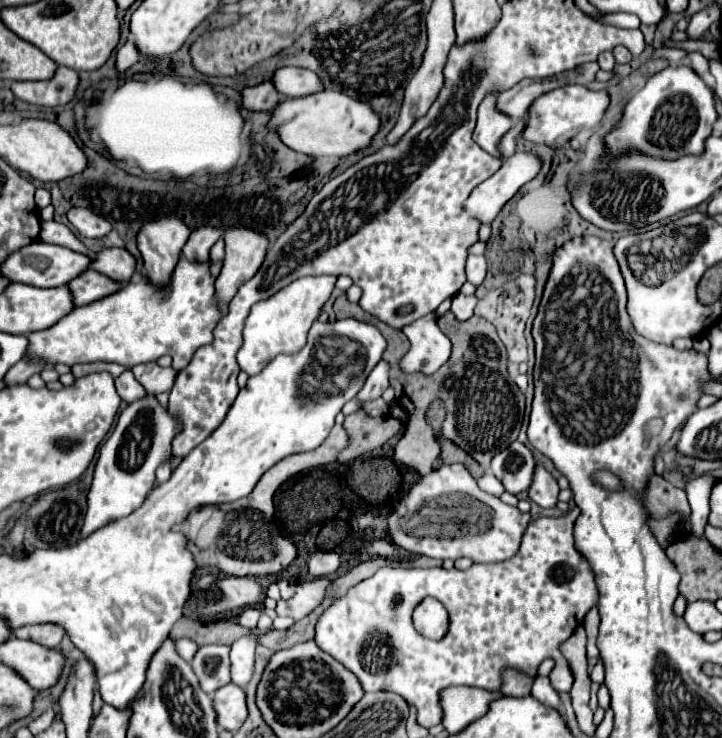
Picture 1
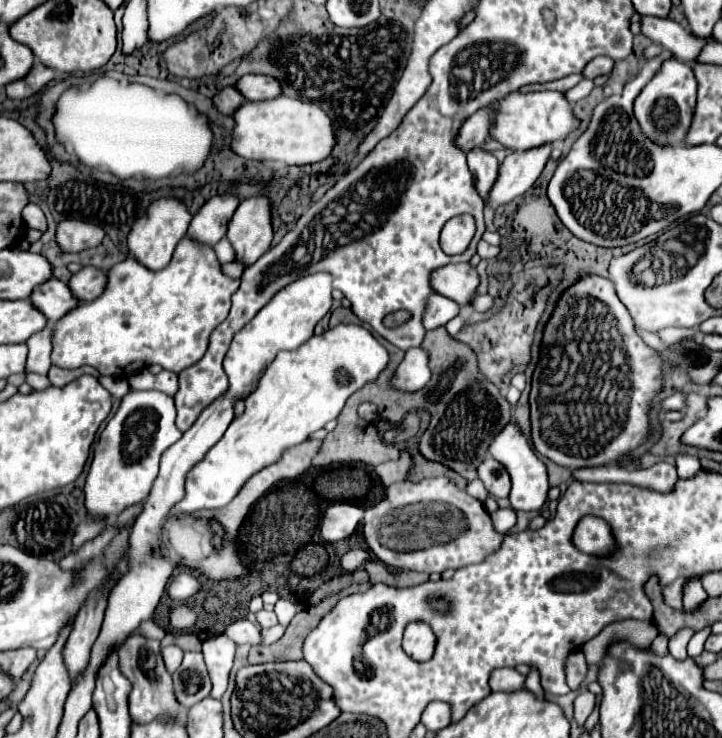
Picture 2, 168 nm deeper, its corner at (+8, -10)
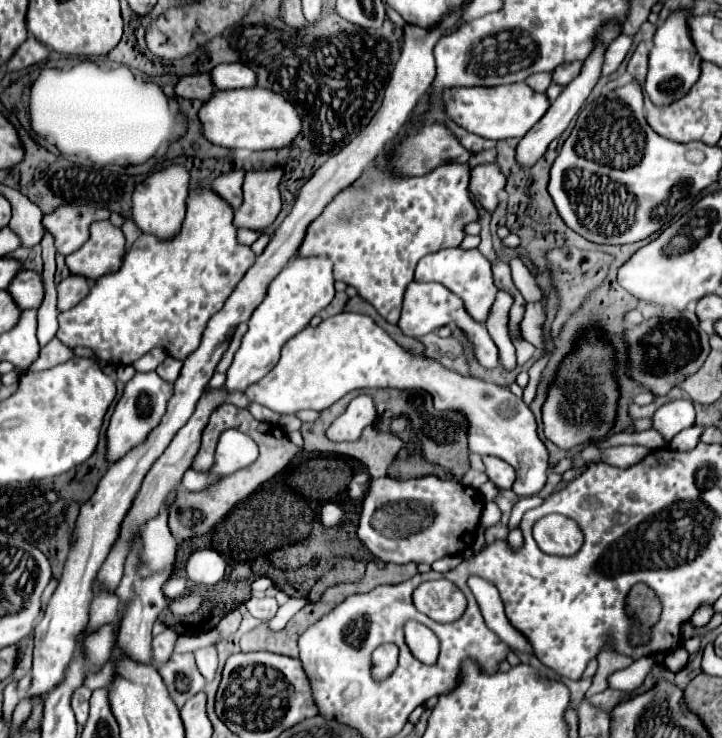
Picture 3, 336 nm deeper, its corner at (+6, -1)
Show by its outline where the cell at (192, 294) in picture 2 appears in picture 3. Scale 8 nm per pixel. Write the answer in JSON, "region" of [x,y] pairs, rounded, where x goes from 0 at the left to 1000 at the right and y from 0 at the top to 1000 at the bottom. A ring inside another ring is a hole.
{"region":[[[273,253],[259,270],[259,294],[251,313],[240,324],[220,324],[206,316],[195,316],[193,324],[176,340],[170,359],[162,370],[143,373],[123,392],[123,400],[101,419],[82,424],[79,459],[93,470],[123,470],[145,492],[181,495],[212,470],[229,473],[242,486],[256,486],[278,465],[287,435],[309,416],[328,381],[342,370],[353,354],[348,335],[331,332],[328,308],[323,305],[323,280],[306,272],[289,253]]]}

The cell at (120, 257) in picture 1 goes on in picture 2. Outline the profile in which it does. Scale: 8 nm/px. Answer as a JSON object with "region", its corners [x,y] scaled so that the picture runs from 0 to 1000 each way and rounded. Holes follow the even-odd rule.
{"region":[[[115,360],[107,371],[98,374],[96,390],[112,409],[129,409],[143,398],[148,388],[148,369],[132,360]]]}

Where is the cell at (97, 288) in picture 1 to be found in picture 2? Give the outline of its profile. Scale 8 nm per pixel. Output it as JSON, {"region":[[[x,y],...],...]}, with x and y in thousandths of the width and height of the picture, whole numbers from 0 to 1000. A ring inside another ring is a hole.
{"region":[[[71,377],[68,382],[57,385],[43,398],[43,409],[68,431],[68,436],[79,436],[82,431],[87,431],[93,423],[98,423],[112,412],[98,398],[98,390],[93,388],[93,382],[84,382],[79,377]]]}

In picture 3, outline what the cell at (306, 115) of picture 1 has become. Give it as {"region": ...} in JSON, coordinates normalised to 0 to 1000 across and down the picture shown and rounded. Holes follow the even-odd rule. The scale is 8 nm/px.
{"region":[[[359,118],[295,126],[295,131],[278,142],[276,164],[278,180],[289,194],[312,202],[345,202],[345,205],[398,199],[417,175],[417,159],[411,148],[389,129]]]}

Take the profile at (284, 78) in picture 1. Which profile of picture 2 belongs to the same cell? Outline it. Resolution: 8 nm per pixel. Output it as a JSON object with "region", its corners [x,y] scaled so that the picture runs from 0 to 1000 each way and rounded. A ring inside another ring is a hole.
{"region":[[[342,100],[331,108],[325,117],[342,136],[378,136],[392,127],[392,119],[386,119],[386,108],[375,103],[359,103],[359,100]]]}

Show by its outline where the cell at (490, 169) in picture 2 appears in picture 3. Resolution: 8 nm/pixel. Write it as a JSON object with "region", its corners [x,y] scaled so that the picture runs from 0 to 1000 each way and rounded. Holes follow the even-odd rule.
{"region":[[[680,221],[680,224],[663,224],[652,232],[652,248],[650,256],[666,283],[675,289],[683,289],[691,278],[691,262],[699,253],[699,237],[694,229]]]}

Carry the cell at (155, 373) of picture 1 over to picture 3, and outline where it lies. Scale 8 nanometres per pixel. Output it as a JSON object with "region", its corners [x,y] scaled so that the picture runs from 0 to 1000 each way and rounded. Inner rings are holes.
{"region":[[[231,484],[220,497],[217,497],[217,508],[223,508],[229,516],[234,519],[242,519],[242,514],[248,511],[248,503],[251,503],[253,492],[240,486],[240,484]]]}

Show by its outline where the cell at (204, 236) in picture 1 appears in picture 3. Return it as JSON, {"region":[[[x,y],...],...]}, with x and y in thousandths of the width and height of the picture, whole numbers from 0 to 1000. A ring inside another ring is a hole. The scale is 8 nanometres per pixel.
{"region":[[[325,229],[325,232],[317,232],[317,234],[306,237],[306,240],[301,240],[292,248],[292,253],[295,253],[298,262],[303,262],[309,270],[314,270],[323,283],[331,283],[334,272],[337,272],[337,259],[334,259],[337,240],[339,240],[339,232]]]}

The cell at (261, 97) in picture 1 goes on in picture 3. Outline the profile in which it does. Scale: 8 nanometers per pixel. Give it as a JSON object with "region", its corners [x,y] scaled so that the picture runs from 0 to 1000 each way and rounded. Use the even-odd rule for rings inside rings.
{"region":[[[284,99],[253,102],[253,104],[248,104],[248,110],[242,115],[242,126],[245,126],[245,131],[253,131],[253,134],[287,137],[295,126],[295,112],[289,110],[289,102],[284,102]]]}

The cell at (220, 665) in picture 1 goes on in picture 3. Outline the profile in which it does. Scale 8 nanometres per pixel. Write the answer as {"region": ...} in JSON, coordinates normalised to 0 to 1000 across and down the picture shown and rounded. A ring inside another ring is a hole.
{"region":[[[267,885],[237,888],[237,893],[220,904],[220,915],[226,917],[234,942],[245,958],[253,958],[253,953],[276,939],[284,928],[284,920],[273,909]]]}

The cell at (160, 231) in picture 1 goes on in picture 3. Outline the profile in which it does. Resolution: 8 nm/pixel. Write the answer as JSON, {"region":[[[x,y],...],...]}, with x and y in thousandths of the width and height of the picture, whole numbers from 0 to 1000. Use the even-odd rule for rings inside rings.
{"region":[[[234,224],[215,232],[184,259],[184,299],[198,316],[212,316],[220,324],[237,324],[248,316],[256,297],[256,272],[262,264],[262,232],[253,224]]]}

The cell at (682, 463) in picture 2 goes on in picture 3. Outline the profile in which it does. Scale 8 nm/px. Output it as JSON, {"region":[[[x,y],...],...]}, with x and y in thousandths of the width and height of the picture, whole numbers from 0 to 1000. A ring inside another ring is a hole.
{"region":[[[960,576],[960,579],[946,581],[943,587],[938,587],[929,595],[929,608],[935,608],[935,611],[954,611],[954,608],[960,608],[968,600],[971,587],[974,587],[971,576]]]}

